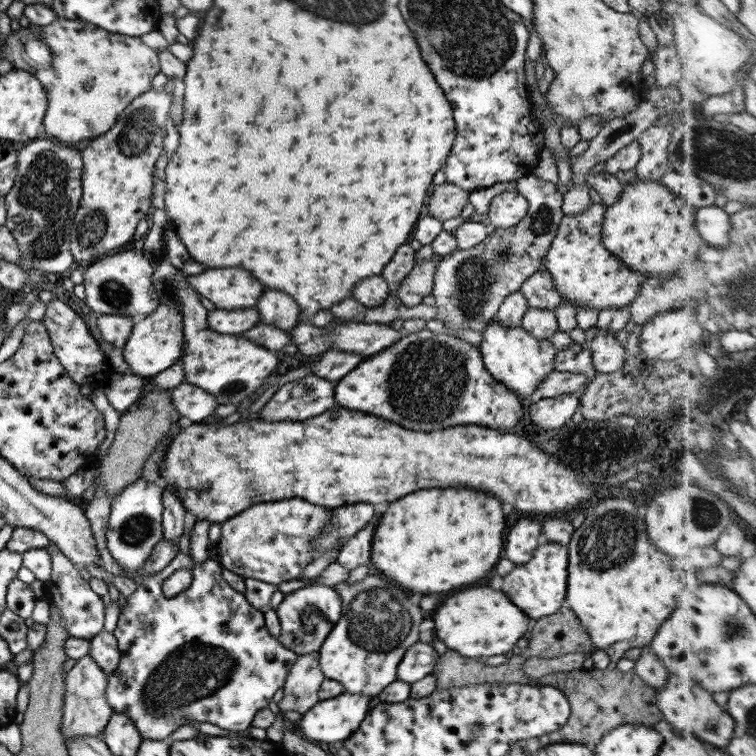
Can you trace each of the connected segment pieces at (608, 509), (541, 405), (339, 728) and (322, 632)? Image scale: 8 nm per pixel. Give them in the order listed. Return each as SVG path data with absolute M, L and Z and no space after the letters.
M620 498L599 499L590 506L588 514L590 514L590 516L587 516L584 520L584 524L574 532L574 536L571 536L571 541L568 544L569 557L567 569L569 573L566 600L580 624L587 630L587 635L591 638L595 649L606 651L612 660L618 662L626 650L649 645L654 636L656 636L660 625L674 612L674 609L678 607L681 600L674 600L674 596L672 596L672 588L670 588L670 578L672 578L670 560L668 560L666 554L662 554L662 552L648 540L648 536L646 536L646 526L644 526L645 520L643 517L638 516L638 508L636 508L634 502L630 502L630 500L626 499L620 500Z
M581 393L561 394L532 401L529 411L534 424L540 425L546 430L562 429L578 411Z
M349 693L319 701L302 715L301 731L319 746L345 742L360 727L375 702L371 697Z
M315 584L284 595L275 611L281 624L279 641L286 648L302 655L320 650L328 633L341 619L342 603L333 586Z

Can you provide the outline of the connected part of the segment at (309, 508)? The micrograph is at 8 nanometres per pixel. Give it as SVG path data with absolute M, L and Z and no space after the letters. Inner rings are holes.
M297 497L253 504L221 523L221 537L216 545L218 561L224 569L244 579L254 578L268 584L301 578L315 556L311 540L327 526L332 511Z

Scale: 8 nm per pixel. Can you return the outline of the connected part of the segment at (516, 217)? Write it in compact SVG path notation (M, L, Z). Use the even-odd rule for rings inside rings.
M517 190L499 193L492 199L486 214L488 221L497 228L511 228L526 217L529 202Z

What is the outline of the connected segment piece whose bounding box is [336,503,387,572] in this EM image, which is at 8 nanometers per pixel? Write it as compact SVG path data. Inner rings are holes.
M385 503L374 505L375 515L366 526L358 531L352 538L349 538L341 548L337 556L338 564L347 568L349 572L361 564L371 564L371 540L379 523L379 518L387 508Z

